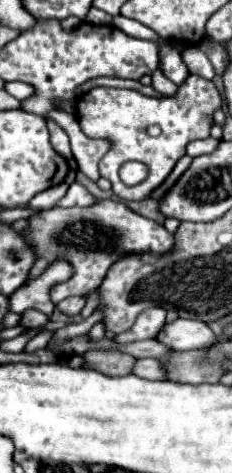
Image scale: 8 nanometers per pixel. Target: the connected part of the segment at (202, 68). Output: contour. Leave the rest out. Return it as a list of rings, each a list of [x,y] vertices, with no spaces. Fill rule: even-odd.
[[[188,46],[182,52],[182,59],[189,69],[189,73],[195,73],[195,75],[201,75],[205,79],[213,79],[215,75],[215,69],[209,61],[209,57],[203,53],[203,51],[192,50],[195,46]]]

